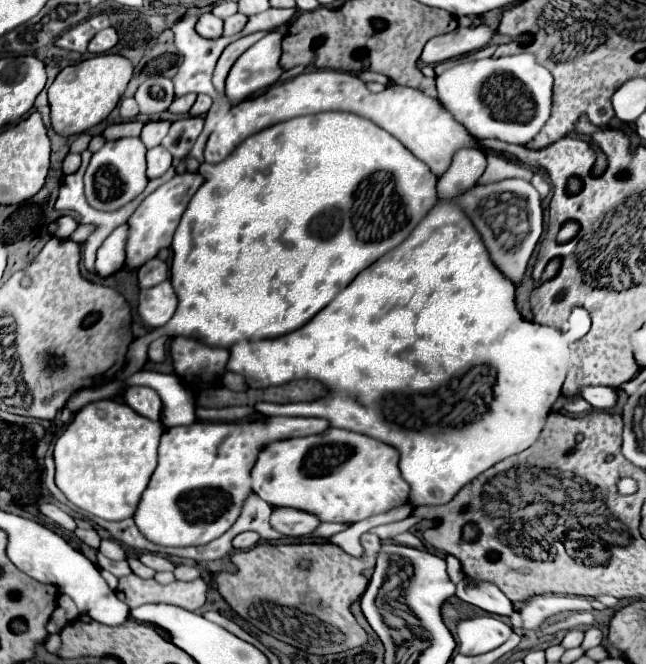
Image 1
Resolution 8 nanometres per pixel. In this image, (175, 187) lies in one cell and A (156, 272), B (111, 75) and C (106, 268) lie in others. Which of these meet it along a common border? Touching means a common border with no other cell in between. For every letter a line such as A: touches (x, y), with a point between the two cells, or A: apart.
A: touches (148, 260)
B: apart
C: touches (127, 243)

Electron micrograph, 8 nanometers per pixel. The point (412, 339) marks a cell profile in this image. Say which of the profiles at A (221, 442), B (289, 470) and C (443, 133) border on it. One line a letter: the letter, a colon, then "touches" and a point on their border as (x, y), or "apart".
A: touches (297, 416)
B: touches (379, 440)
C: touches (451, 161)

